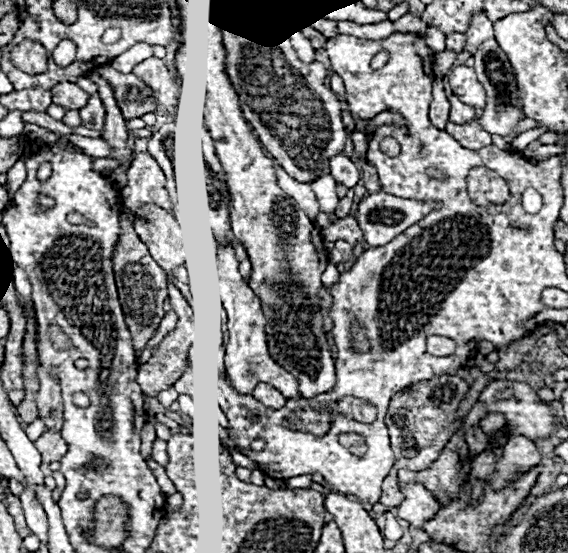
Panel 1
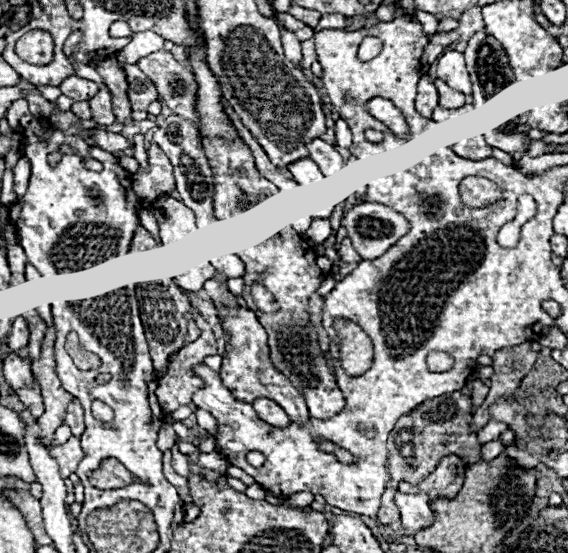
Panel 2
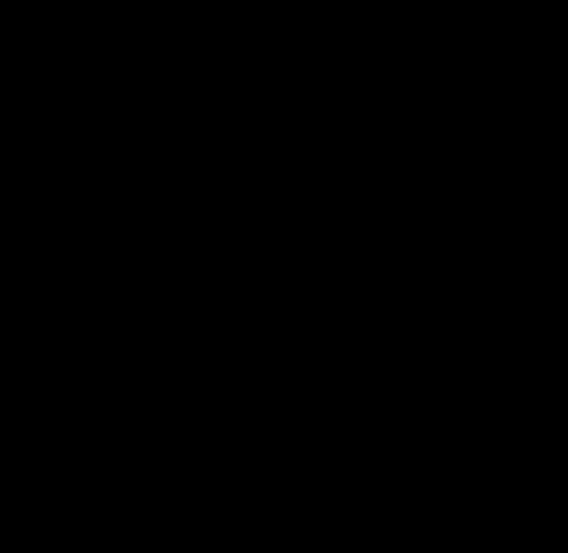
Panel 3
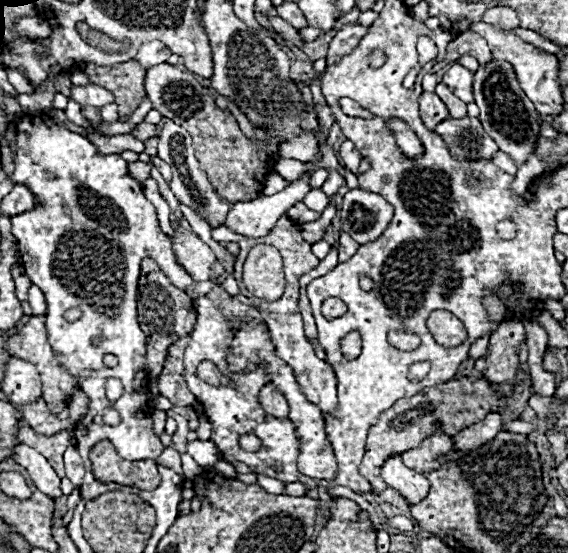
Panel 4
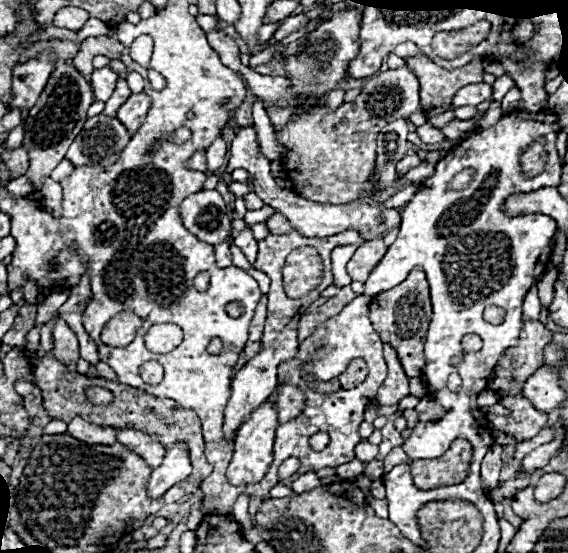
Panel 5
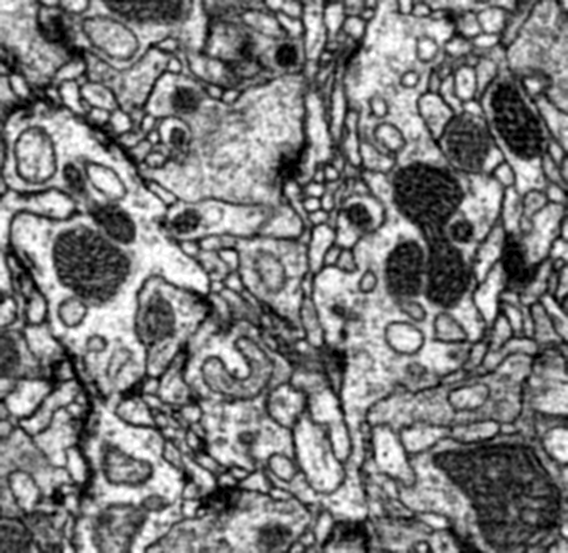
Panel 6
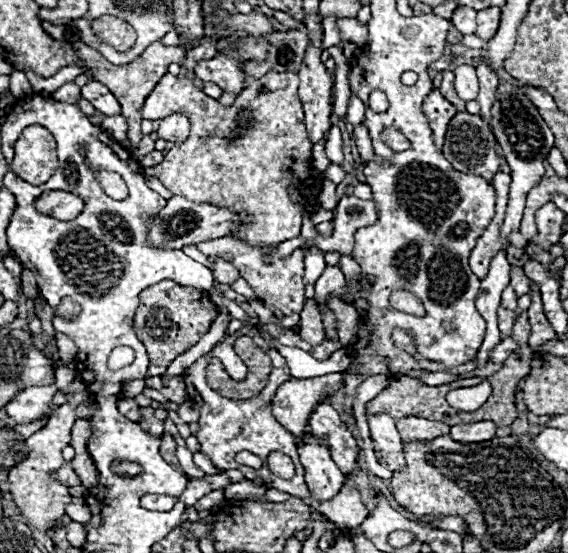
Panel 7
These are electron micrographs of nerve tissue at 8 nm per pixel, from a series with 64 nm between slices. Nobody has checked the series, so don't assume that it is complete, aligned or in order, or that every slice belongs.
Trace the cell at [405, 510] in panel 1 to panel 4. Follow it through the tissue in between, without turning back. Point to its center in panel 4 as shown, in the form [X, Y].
[412, 485]

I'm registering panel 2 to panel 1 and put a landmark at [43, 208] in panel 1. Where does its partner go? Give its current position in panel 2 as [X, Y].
[51, 201]

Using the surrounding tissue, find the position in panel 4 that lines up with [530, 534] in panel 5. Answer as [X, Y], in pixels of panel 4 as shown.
[37, 534]

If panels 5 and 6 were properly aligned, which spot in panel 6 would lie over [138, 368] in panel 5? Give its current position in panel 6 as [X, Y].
[429, 368]

